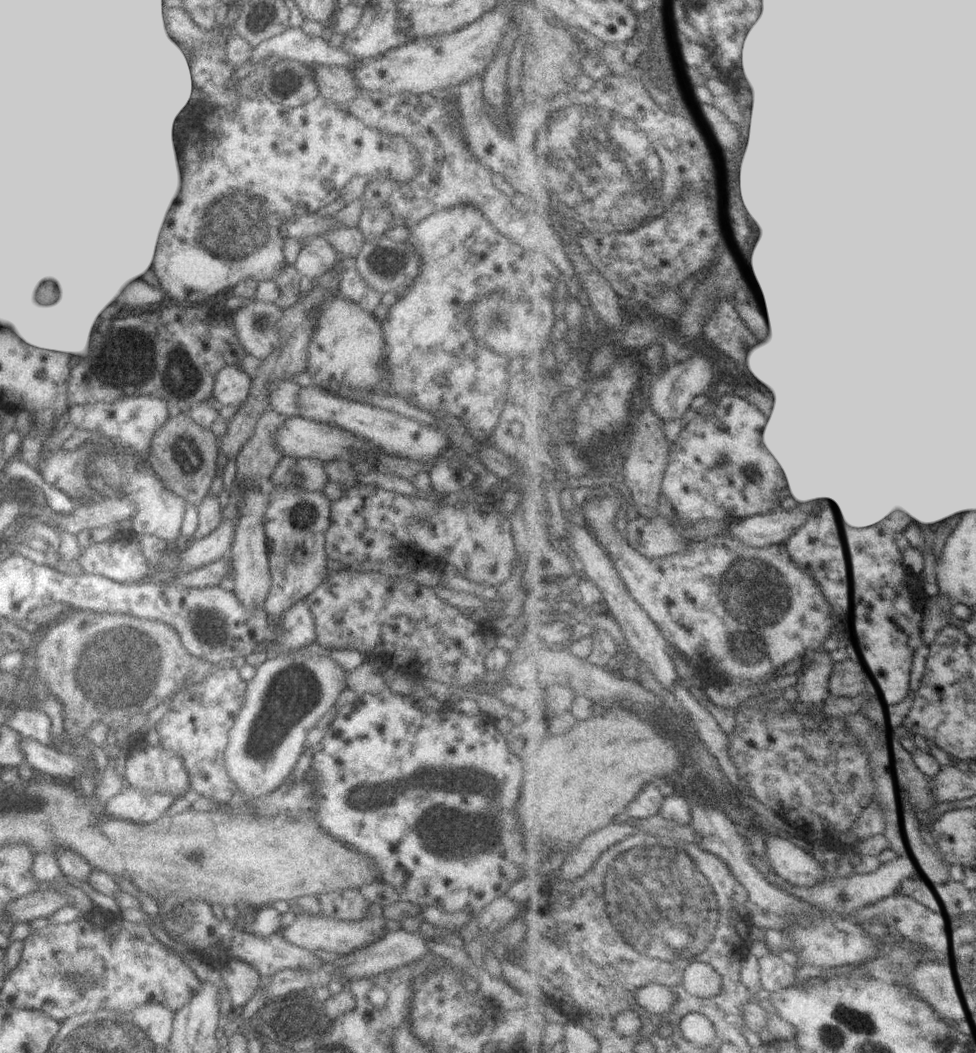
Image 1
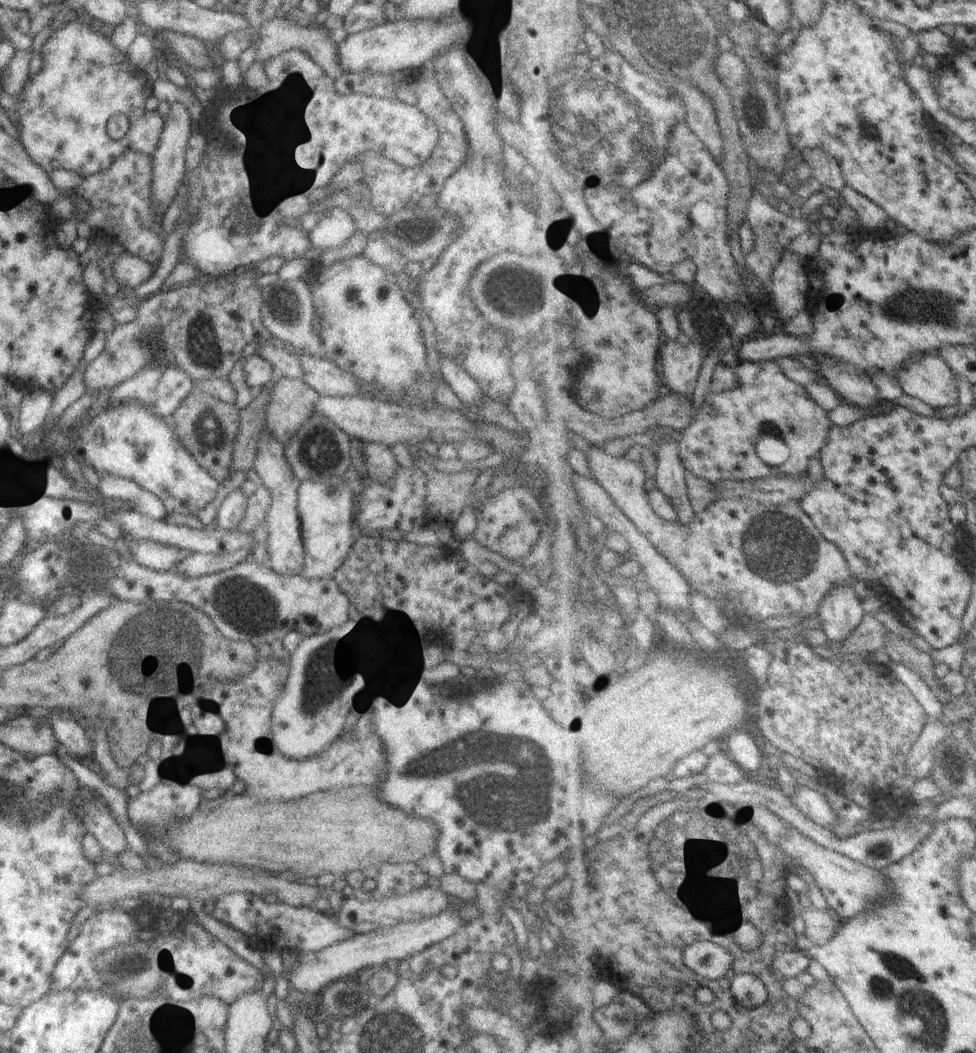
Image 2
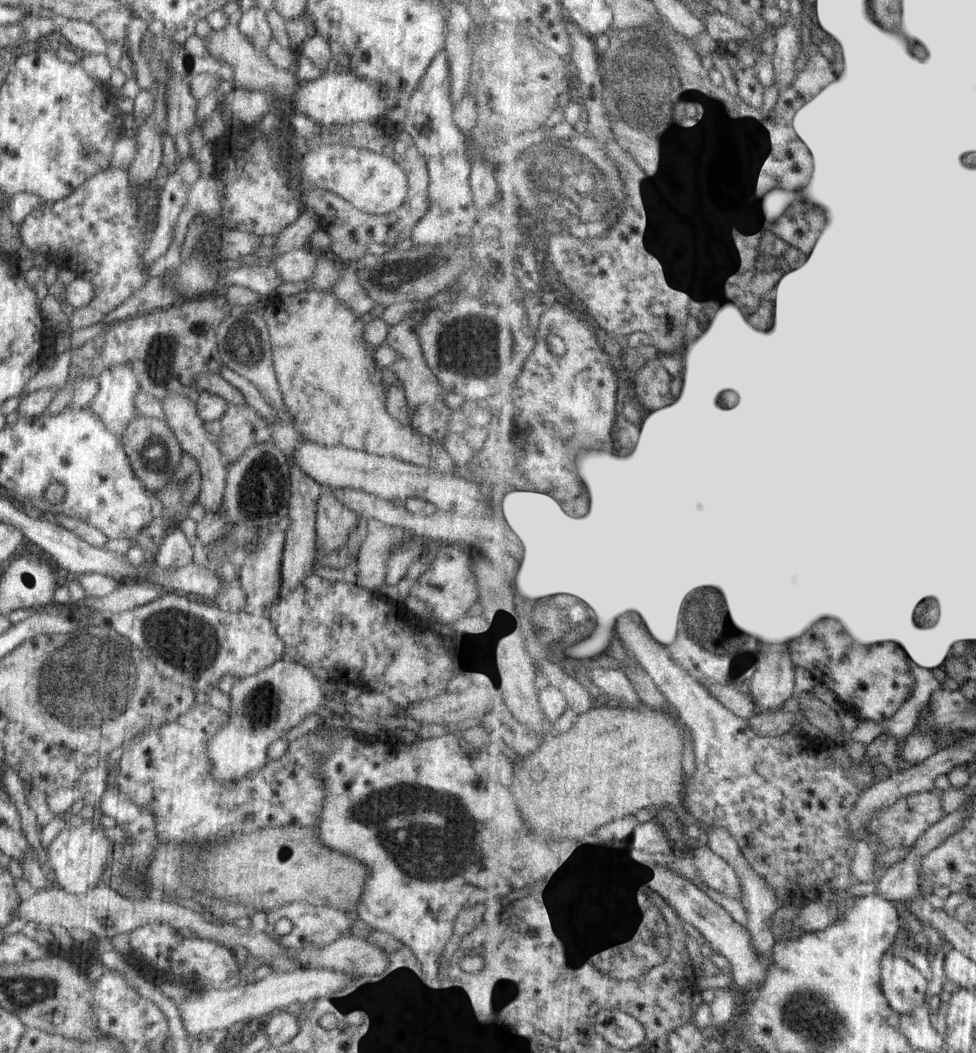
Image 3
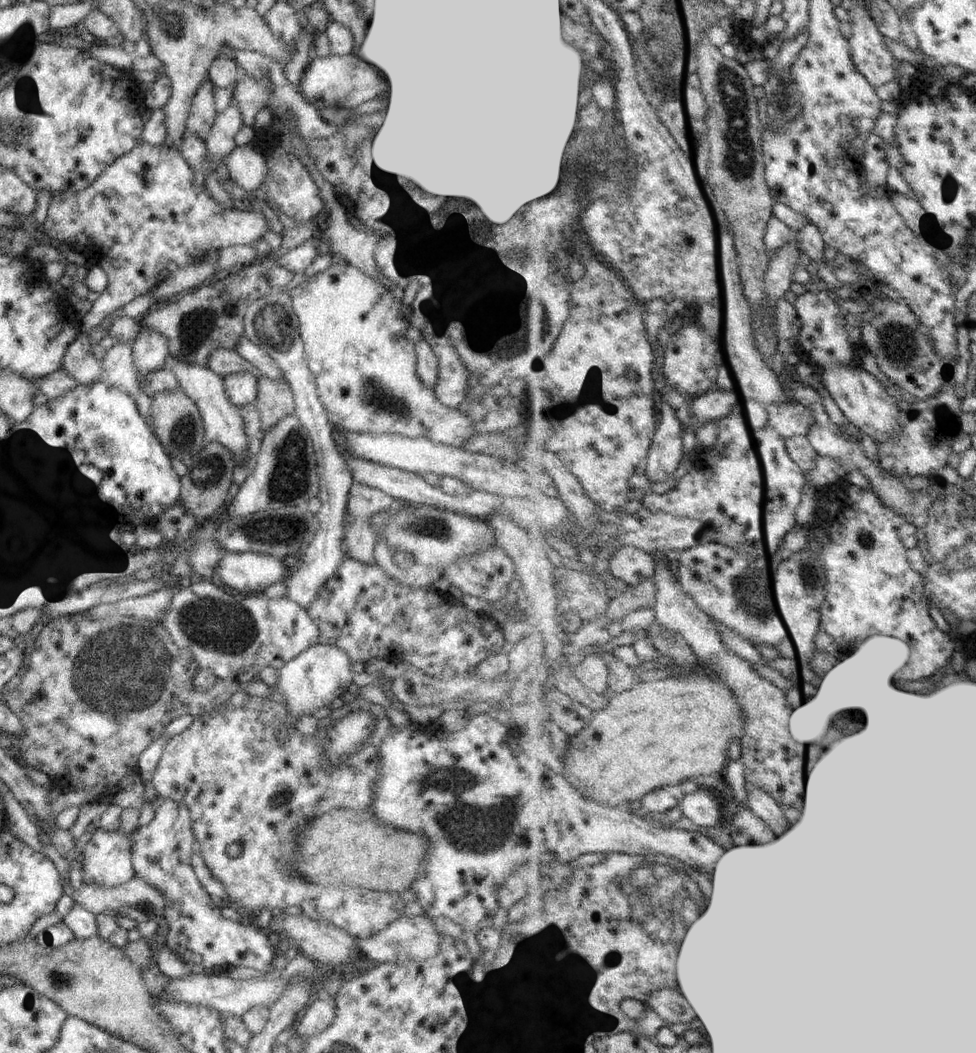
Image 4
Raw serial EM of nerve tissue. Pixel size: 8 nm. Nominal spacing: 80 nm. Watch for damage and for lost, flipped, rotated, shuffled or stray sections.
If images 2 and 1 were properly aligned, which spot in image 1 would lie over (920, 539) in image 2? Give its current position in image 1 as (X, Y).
(877, 595)

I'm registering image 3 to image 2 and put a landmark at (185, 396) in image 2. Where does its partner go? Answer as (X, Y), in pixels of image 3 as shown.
(134, 427)

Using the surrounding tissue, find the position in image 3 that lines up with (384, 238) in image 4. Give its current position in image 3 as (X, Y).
(358, 258)

